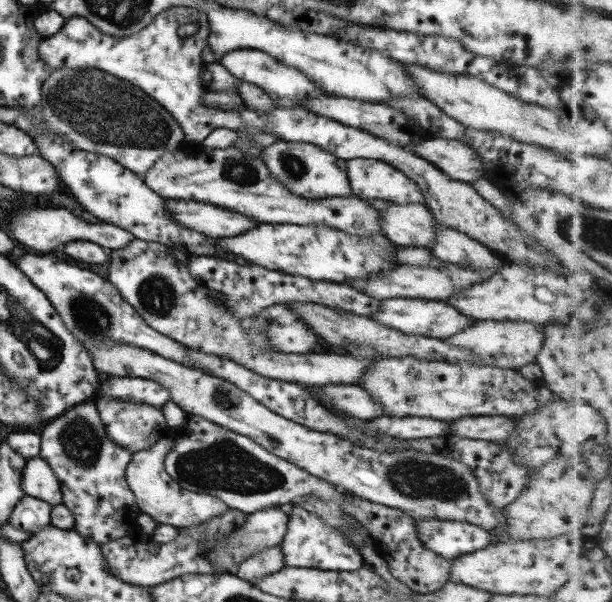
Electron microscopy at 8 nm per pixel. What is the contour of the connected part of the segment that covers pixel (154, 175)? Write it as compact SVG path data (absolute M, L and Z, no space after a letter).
M199 146L196 152L197 155L199 153L203 153L203 155L187 157L179 149L166 151L161 157L157 158L149 171L141 175L143 183L153 193L164 199L209 203L209 205L215 205L215 207L225 207L225 209L237 211L241 215L253 217L255 221L261 221L261 223L293 223L293 225L311 225L311 223L315 223L315 225L335 227L339 231L344 231L357 237L361 237L361 235L379 235L381 233L380 213L367 204L365 199L351 195L347 197L328 197L322 200L308 200L304 197L291 195L288 189L283 189L284 185L279 185L279 181L275 181L275 177L269 175L269 170L261 159L257 159L253 155L247 155L241 149L235 149L233 146L225 149L210 149Z

